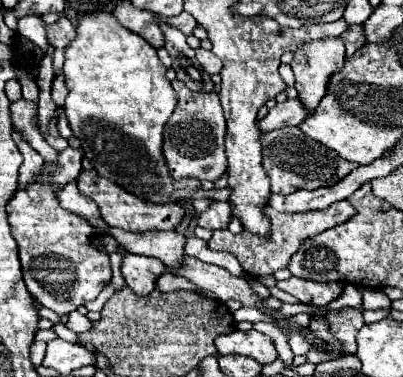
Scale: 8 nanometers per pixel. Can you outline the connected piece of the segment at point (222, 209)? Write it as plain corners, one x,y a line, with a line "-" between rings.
212,202
212,206
200,214
198,226
208,228
208,230
222,230
222,228
228,228
230,220
232,220
230,204
228,202

